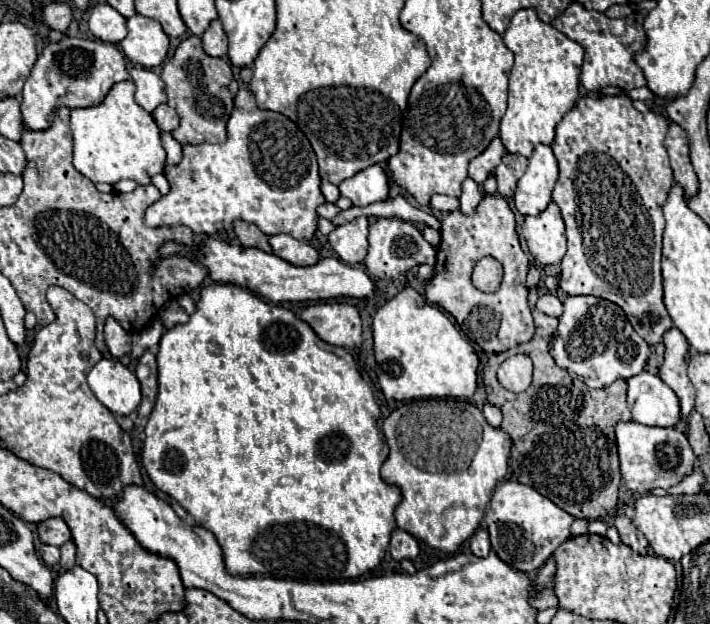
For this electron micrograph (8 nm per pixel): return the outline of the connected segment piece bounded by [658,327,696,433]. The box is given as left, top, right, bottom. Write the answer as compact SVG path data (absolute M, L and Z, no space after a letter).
M670 327L664 333L664 365L660 367L660 379L678 395L680 399L680 421L674 425L676 431L688 431L688 417L694 411L694 387L686 375L686 357L688 357L688 341L680 329Z

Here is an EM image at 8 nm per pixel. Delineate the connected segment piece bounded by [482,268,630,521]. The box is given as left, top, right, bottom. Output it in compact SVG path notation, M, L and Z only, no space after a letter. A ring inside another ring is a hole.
M530 268L527 275L528 302L534 315L536 333L528 343L488 359L482 371L484 389L488 401L500 407L504 415L502 429L512 439L510 465L516 479L540 491L574 519L596 521L616 515L620 505L620 463L614 425L618 421L630 421L630 411L626 405L626 381L616 381L606 389L588 389L578 377L570 377L568 371L554 363L548 343L558 327L558 319L536 311L540 275L536 268ZM510 353L526 353L534 361L534 379L520 395L506 391L496 379L498 365L504 361L504 355Z

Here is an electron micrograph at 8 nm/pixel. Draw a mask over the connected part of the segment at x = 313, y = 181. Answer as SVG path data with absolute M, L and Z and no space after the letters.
M240 87L234 97L234 111L228 119L226 129L228 139L222 145L184 145L182 161L178 165L166 165L164 175L170 183L170 191L158 203L148 207L144 223L148 227L186 225L198 235L214 235L220 231L228 231L232 227L232 221L244 219L246 223L254 223L266 235L288 233L296 239L312 239L318 229L316 209L326 201L320 191L316 155L304 133L288 117L274 111L258 109L254 103L254 95L246 87Z

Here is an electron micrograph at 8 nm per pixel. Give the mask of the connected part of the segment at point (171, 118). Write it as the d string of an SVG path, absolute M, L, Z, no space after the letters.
M160 105L154 113L152 113L156 125L162 129L162 131L172 131L178 127L178 115L168 107L168 105Z

